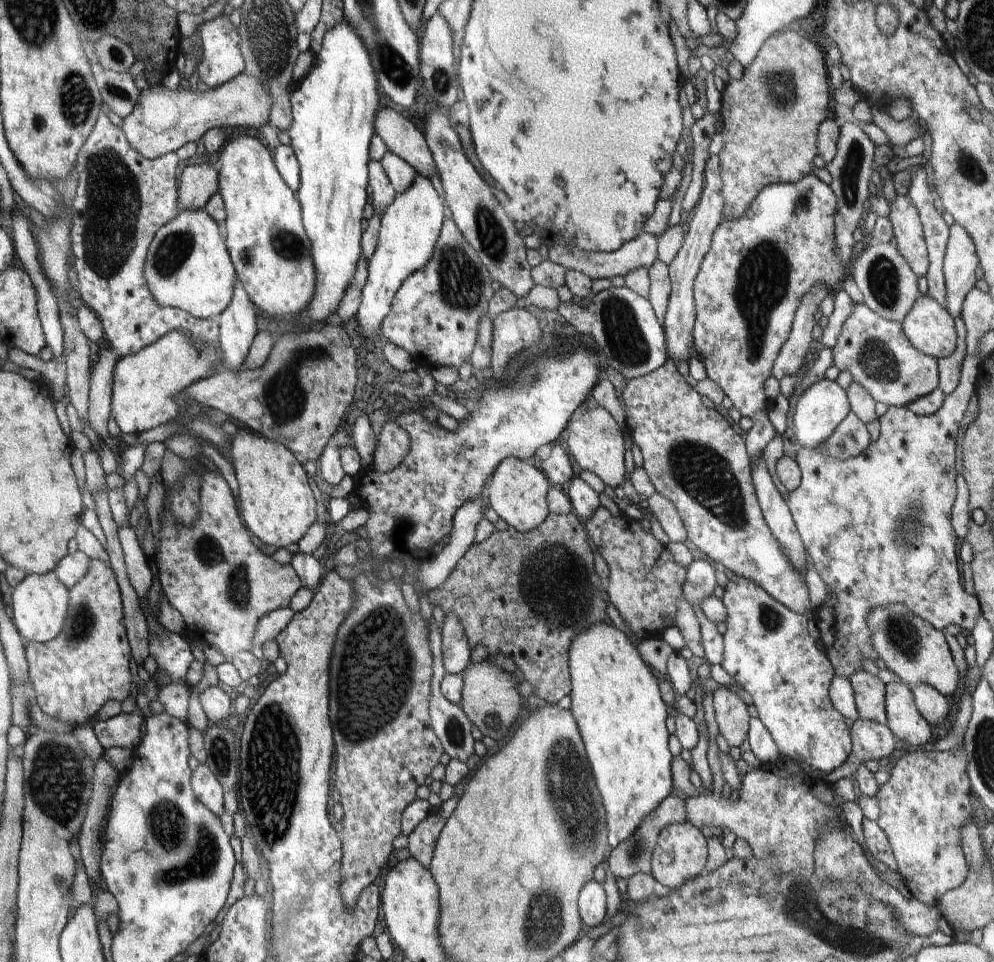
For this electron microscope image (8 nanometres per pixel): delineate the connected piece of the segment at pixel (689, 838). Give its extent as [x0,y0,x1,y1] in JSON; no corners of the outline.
[651,820,707,890]

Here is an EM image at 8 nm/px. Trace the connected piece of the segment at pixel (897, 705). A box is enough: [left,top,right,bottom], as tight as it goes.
[885,684,935,746]

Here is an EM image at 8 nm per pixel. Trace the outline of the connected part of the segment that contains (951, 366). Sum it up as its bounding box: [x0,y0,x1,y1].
[939,316,967,396]

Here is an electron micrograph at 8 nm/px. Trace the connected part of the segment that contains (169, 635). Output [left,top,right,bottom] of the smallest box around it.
[149,626,195,683]

